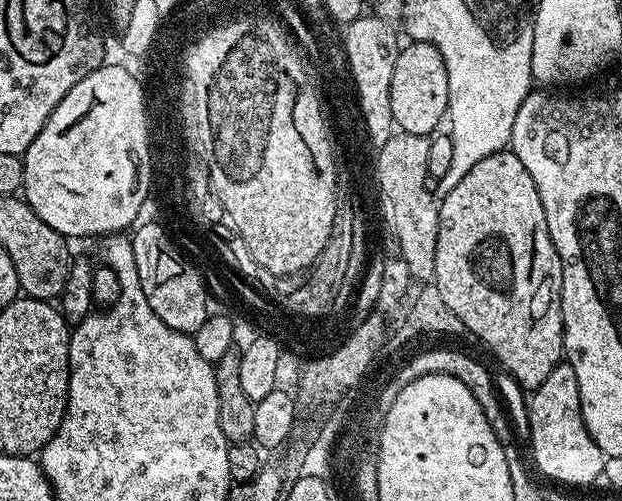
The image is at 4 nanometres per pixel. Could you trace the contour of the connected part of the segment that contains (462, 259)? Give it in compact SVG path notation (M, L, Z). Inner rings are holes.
M504 151L481 159L449 195L441 198L433 284L466 332L472 333L526 391L541 387L549 371L564 360L561 255L553 247L533 175L525 171L515 153Z

